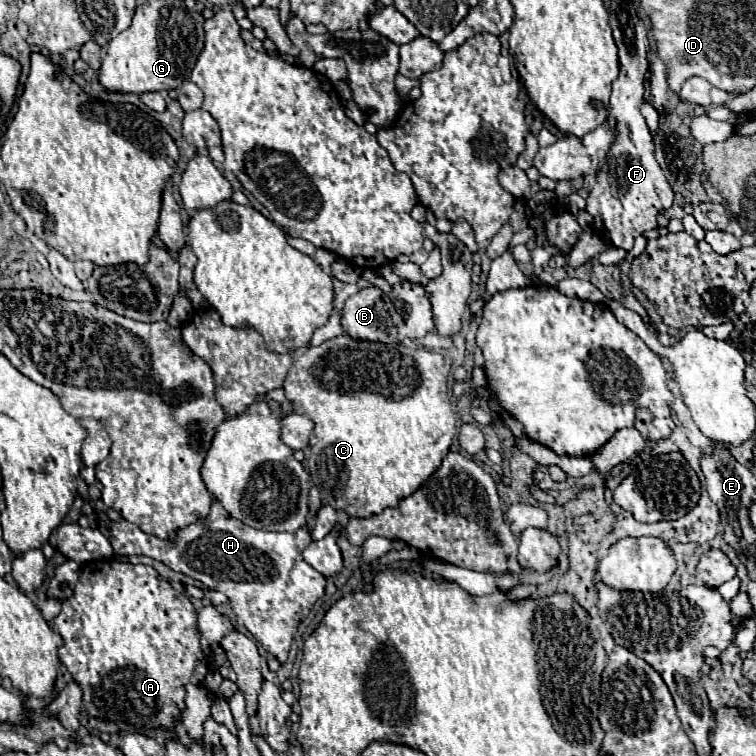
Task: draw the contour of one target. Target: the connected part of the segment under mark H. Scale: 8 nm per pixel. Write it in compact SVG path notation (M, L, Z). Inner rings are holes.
M217 500L211 504L211 512L207 518L179 530L173 540L161 540L157 536L149 536L141 532L135 524L129 524L127 520L111 522L109 530L111 530L111 546L117 554L123 554L123 556L145 554L153 560L163 562L171 570L201 582L209 590L223 592L229 598L229 604L237 620L241 622L241 626L245 626L269 654L277 656L279 662L287 660L299 622L309 614L313 604L325 594L325 586L327 586L325 576L321 576L321 572L311 568L301 556L301 552L311 544L311 534L307 528L299 528L297 532L277 532L277 534L255 530L231 518L229 512Z

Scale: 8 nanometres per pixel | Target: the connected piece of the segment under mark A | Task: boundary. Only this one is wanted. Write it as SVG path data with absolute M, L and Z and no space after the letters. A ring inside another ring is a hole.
M99 560L81 570L73 596L63 602L53 626L63 636L59 658L83 690L83 708L89 716L105 722L125 722L131 728L175 730L175 722L185 712L185 686L203 684L209 666L199 644L197 614L189 596L177 592L155 568L145 564Z

